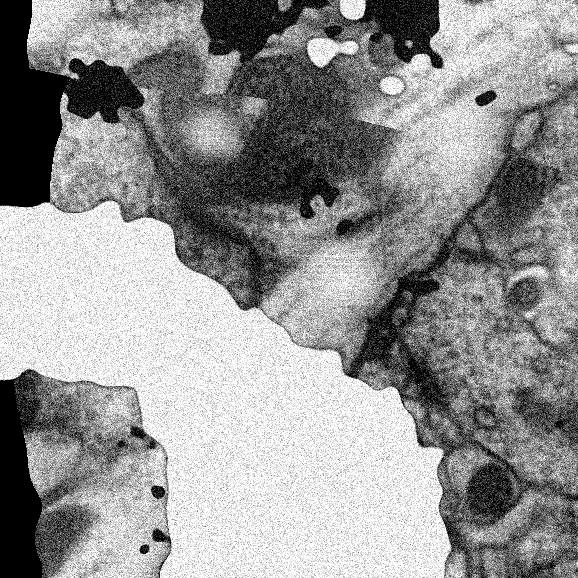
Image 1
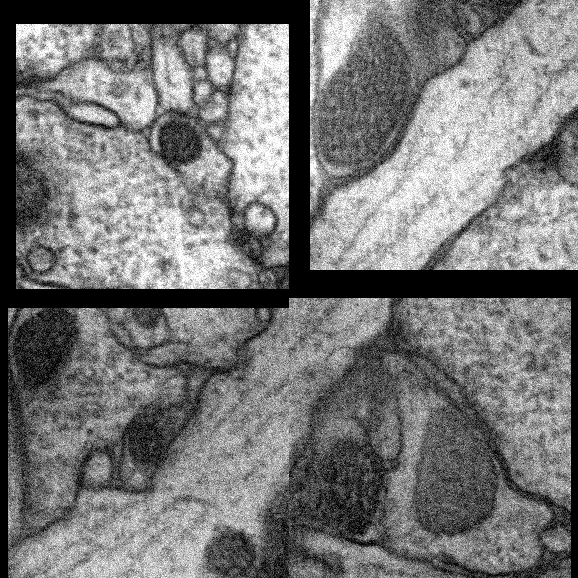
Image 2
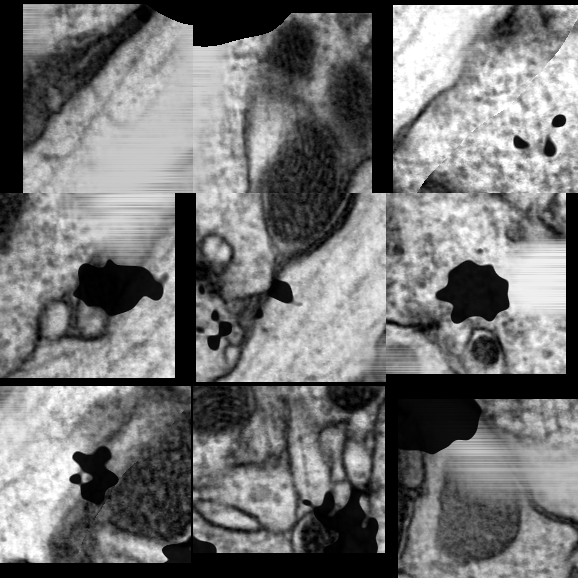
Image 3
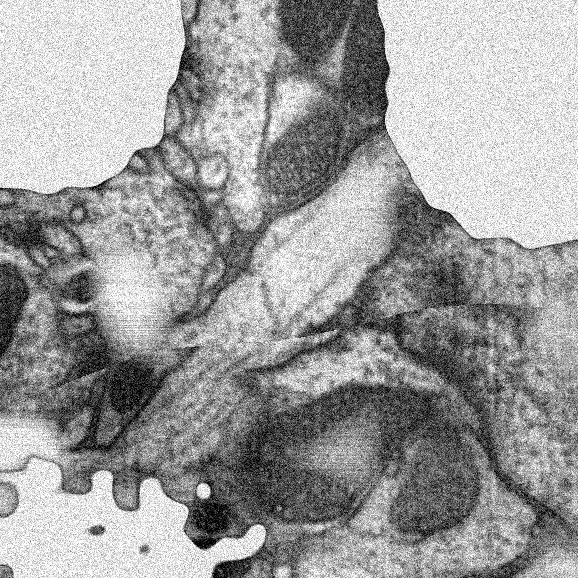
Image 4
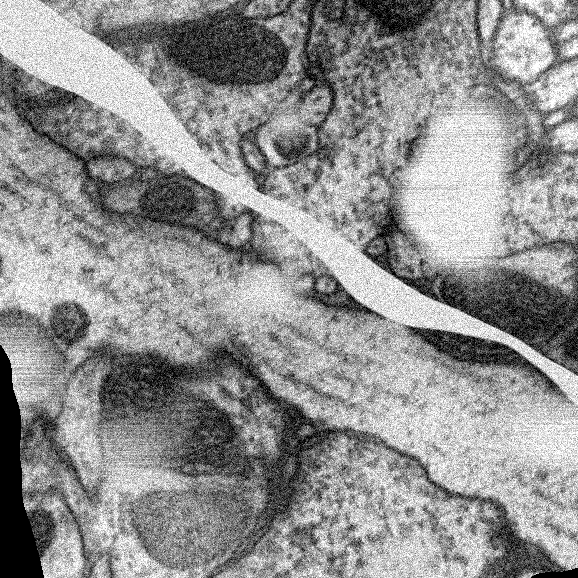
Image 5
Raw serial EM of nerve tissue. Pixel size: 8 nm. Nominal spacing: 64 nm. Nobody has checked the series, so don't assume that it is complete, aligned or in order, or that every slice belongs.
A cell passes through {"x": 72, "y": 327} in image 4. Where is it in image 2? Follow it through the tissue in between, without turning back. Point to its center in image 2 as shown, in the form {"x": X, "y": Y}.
{"x": 170, "y": 354}

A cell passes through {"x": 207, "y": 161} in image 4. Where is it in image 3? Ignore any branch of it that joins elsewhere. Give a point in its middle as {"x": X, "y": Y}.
{"x": 218, "y": 252}

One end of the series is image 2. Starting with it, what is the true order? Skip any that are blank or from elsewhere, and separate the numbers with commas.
2, 3, 5, 1, 4

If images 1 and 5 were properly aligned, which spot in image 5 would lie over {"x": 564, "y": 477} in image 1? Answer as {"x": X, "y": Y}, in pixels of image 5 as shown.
{"x": 461, "y": 46}

